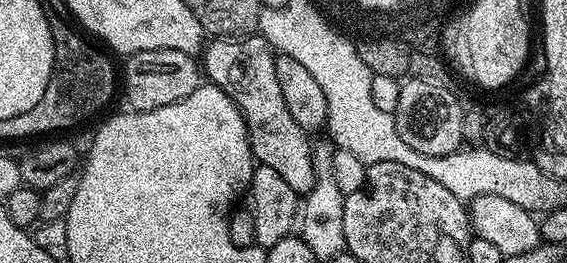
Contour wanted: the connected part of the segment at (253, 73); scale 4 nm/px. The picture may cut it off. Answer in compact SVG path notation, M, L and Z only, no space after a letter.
M252 35L232 39L221 37L211 39L206 42L201 53L201 69L206 80L210 84L216 85L225 95L233 99L233 103L243 113L243 118L247 124L247 138L251 144L251 156L260 165L273 167L289 187L293 187L296 195L306 195L313 187L315 176L313 175L313 148L312 138L301 127L297 127L297 122L293 120L293 115L289 115L289 107L285 107L285 99L281 96L281 87L277 84L277 67L275 66L276 54L271 48L271 44L262 35Z

